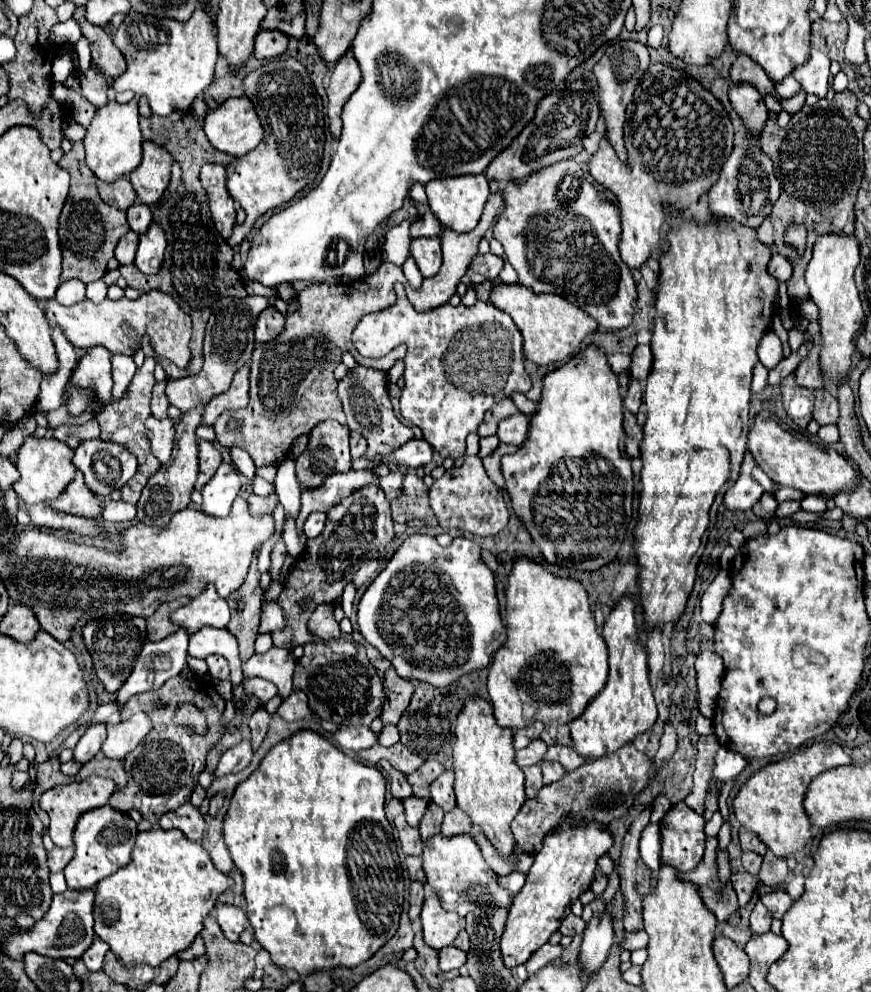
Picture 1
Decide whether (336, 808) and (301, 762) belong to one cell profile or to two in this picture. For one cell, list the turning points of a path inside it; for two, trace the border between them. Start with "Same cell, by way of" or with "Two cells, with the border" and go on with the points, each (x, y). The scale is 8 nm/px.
Same cell, by way of (315, 795), (313, 778)

